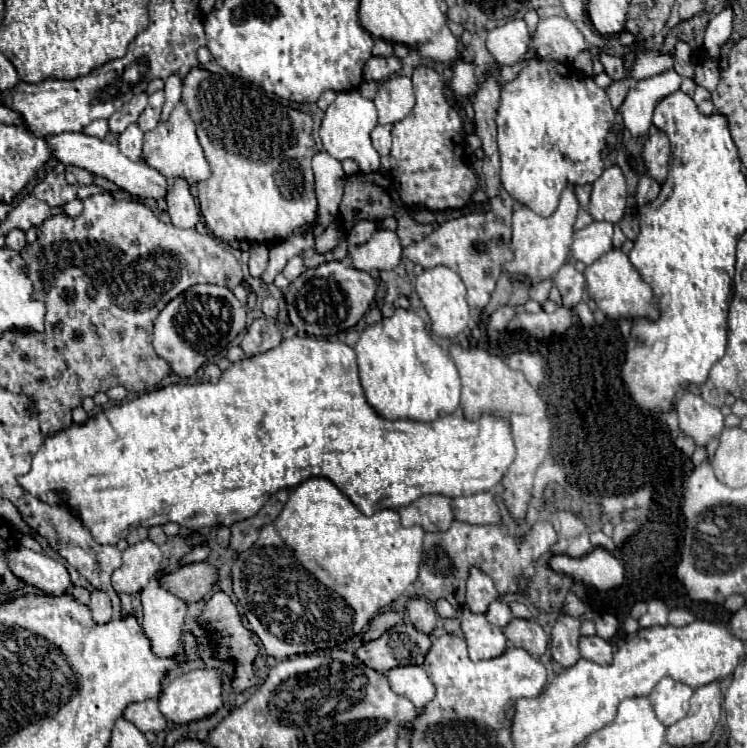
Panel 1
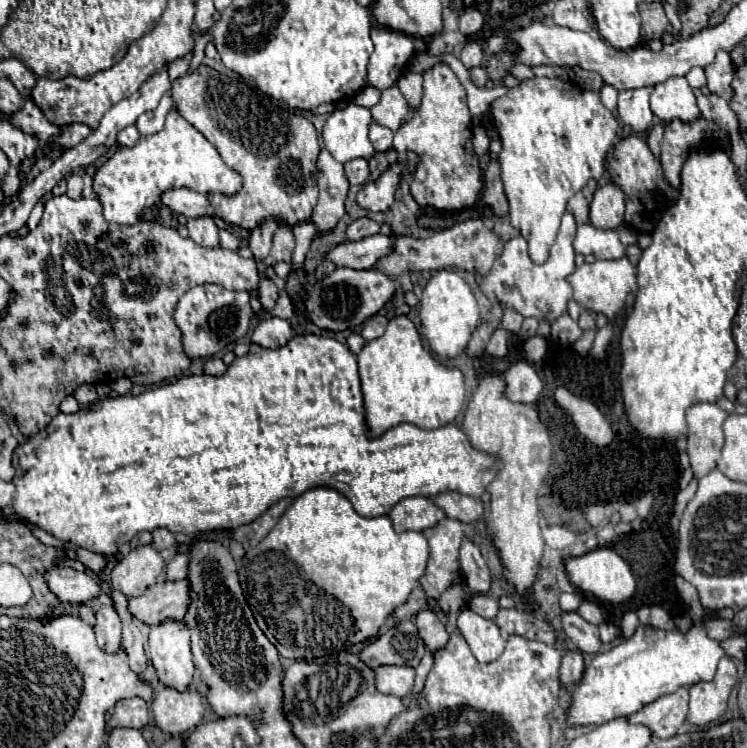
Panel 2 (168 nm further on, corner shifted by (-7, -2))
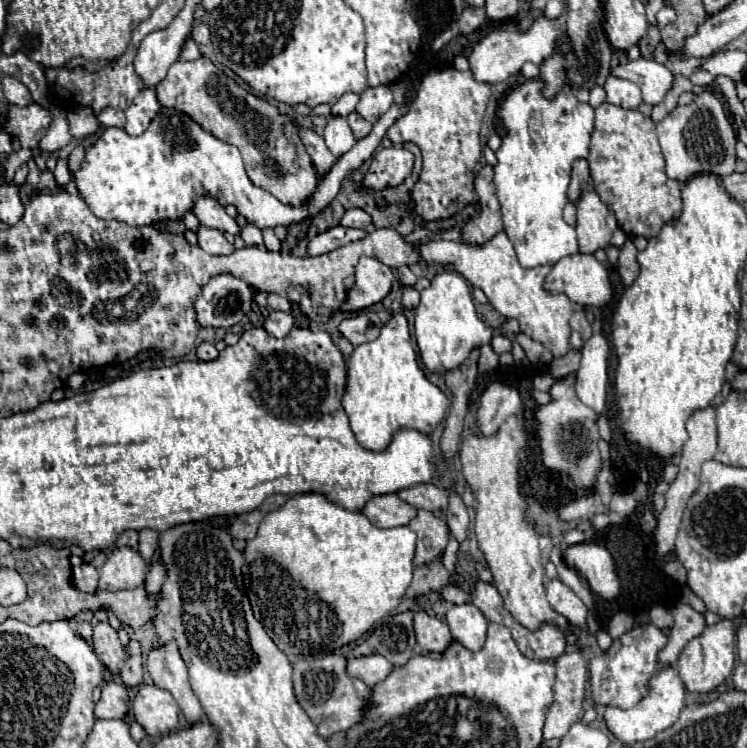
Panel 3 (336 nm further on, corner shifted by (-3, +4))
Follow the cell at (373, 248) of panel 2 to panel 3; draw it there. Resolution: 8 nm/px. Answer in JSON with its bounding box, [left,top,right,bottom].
[308,225,368,255]

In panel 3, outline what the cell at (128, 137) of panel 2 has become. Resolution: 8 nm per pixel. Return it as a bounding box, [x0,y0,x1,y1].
[98,109,126,127]

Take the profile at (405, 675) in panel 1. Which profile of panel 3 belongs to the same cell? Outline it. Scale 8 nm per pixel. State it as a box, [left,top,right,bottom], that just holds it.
[348,655,394,687]

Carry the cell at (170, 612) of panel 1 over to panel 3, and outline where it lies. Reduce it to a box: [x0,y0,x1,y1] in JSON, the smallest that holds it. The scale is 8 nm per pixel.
[146,641,202,723]

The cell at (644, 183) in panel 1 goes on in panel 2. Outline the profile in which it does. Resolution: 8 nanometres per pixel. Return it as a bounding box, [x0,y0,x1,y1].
[648,123,664,157]

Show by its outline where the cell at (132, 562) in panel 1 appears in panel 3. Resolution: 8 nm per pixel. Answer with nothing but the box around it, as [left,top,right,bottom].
[98,547,148,591]

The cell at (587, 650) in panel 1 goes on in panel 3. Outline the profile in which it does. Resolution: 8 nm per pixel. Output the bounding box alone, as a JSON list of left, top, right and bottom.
[546,579,588,631]

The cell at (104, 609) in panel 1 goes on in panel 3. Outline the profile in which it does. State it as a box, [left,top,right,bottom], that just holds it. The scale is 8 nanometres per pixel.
[92,621,124,673]

